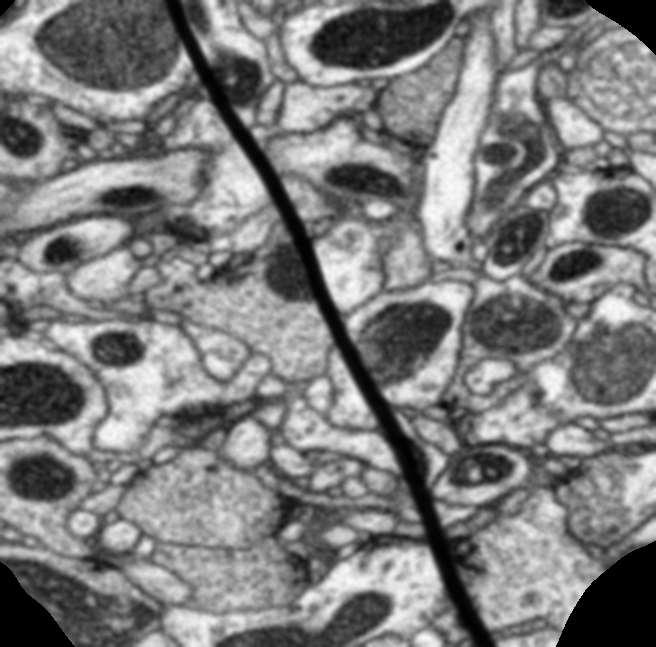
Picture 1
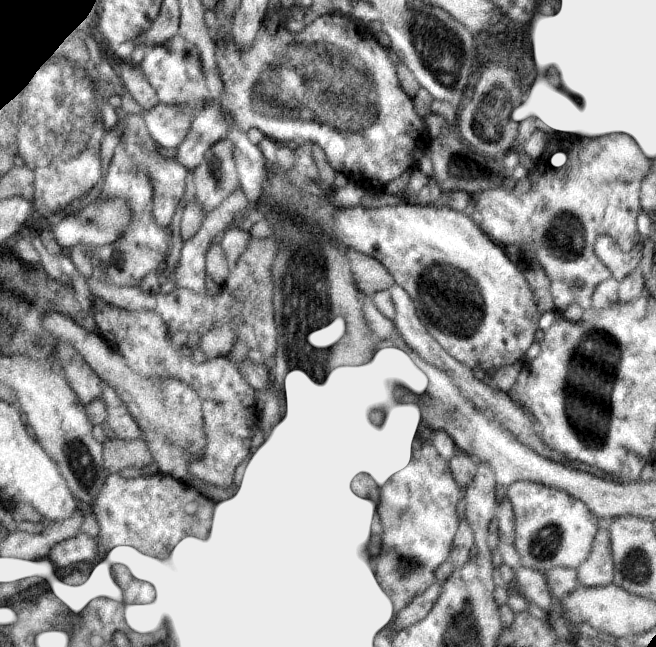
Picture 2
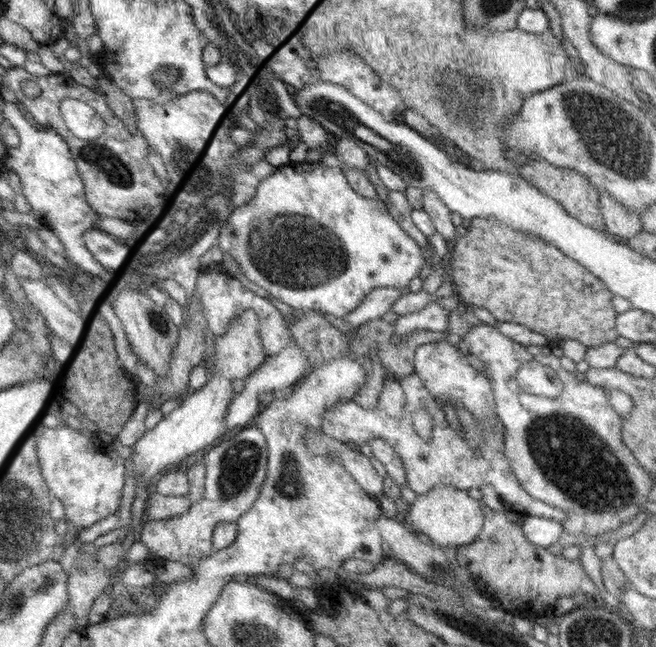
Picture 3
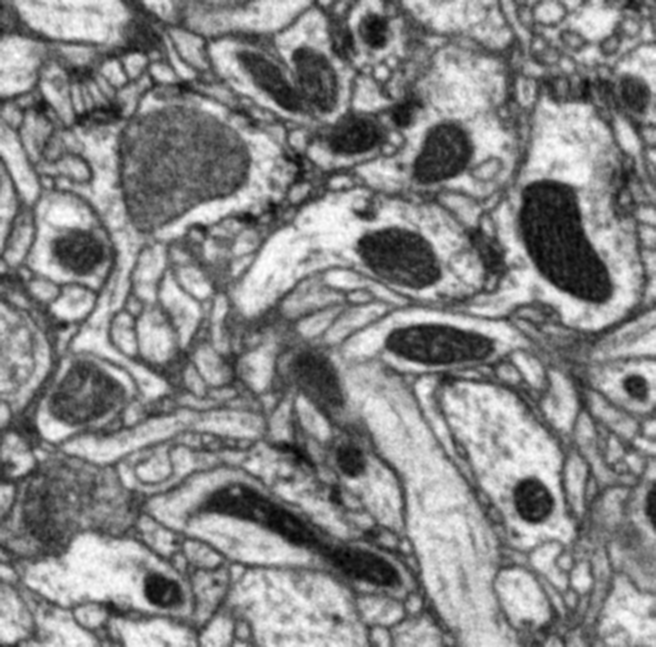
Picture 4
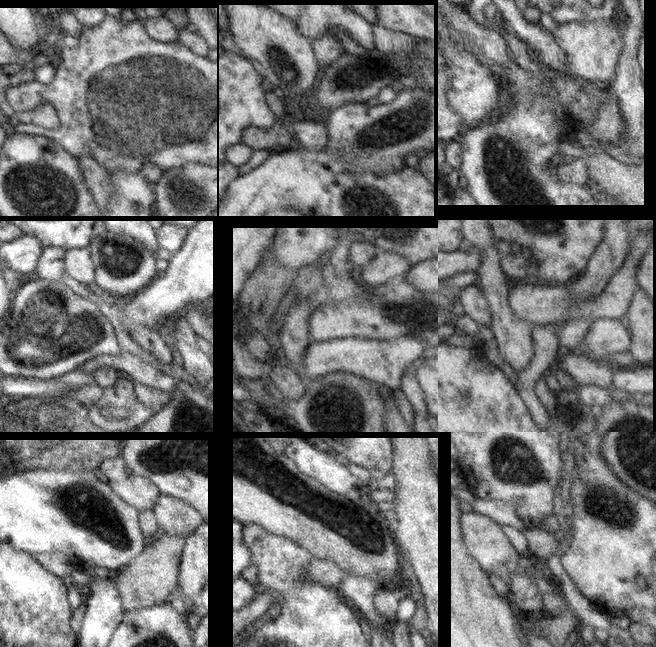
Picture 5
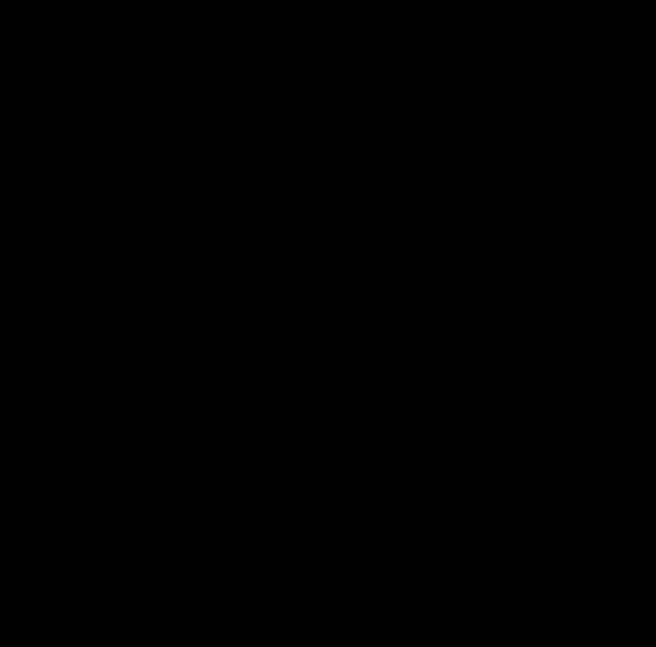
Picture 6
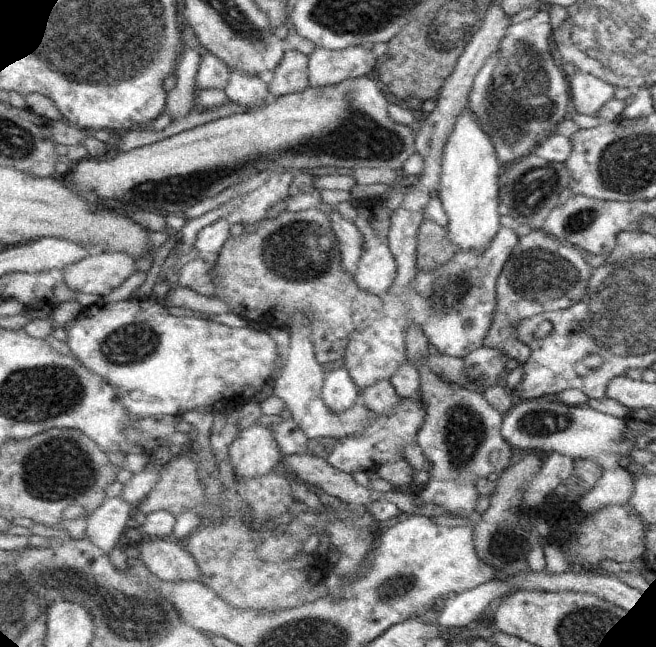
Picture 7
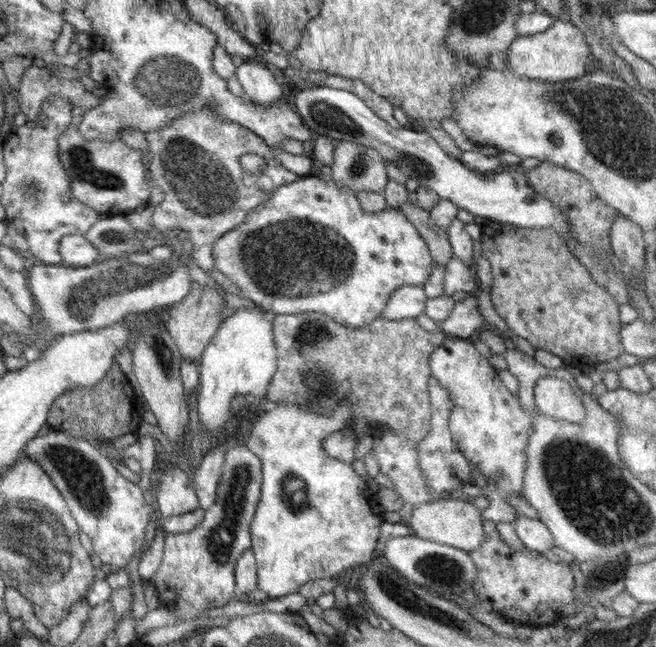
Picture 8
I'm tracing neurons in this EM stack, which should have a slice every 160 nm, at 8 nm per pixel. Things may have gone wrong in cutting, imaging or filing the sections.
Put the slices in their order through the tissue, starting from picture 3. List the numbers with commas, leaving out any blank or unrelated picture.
3, 8, 1, 7, 5, 4, 2

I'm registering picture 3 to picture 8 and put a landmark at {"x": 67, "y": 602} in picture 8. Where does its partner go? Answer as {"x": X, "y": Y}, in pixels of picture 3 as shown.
{"x": 32, "y": 577}

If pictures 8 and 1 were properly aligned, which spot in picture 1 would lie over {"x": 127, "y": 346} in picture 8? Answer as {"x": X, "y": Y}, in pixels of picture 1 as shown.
{"x": 440, "y": 169}

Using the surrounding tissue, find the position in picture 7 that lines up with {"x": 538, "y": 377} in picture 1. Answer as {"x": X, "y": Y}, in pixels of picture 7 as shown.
{"x": 573, "y": 328}

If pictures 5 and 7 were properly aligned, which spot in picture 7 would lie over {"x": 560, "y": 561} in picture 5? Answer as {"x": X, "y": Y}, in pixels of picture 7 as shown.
{"x": 25, "y": 319}

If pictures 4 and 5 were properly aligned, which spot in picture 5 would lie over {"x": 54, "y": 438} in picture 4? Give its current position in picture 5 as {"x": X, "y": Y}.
{"x": 16, "y": 379}

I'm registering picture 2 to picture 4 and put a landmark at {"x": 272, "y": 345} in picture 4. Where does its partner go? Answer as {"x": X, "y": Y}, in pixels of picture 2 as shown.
{"x": 289, "y": 293}

